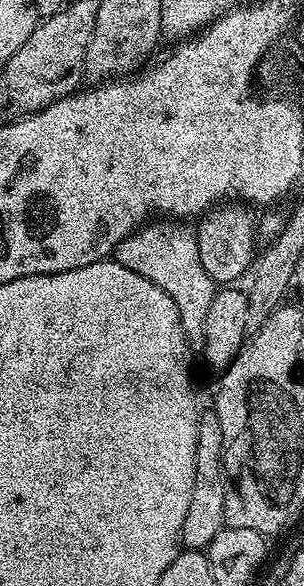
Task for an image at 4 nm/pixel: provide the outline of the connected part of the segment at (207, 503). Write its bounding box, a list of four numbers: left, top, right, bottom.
[181,410,226,550]

